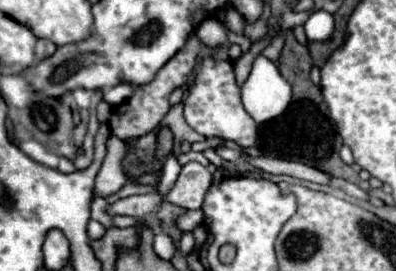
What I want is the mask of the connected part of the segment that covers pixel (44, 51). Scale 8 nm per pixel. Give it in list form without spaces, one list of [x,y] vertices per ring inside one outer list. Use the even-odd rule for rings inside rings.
[[[37,40],[35,54],[37,54],[37,58],[39,58],[39,60],[53,56],[53,52],[55,52],[55,50],[57,50],[57,46],[55,46],[51,40]]]

